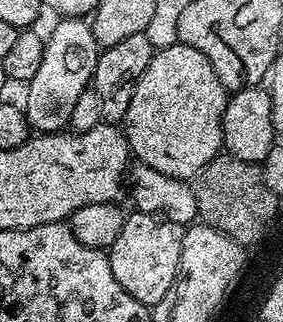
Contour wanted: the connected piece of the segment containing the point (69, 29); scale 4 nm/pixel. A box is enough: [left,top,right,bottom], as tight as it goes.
[24,19,100,134]

